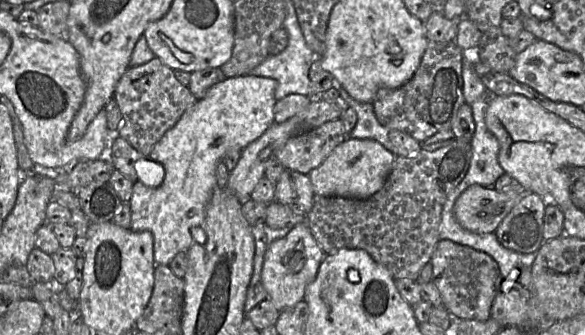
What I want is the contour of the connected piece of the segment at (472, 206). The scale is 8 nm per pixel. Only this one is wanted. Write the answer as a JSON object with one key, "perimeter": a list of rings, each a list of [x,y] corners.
{"perimeter":[[[519,183],[512,184],[508,191],[497,191],[474,184],[456,199],[453,214],[457,222],[468,231],[494,233],[514,206],[531,193]]]}

